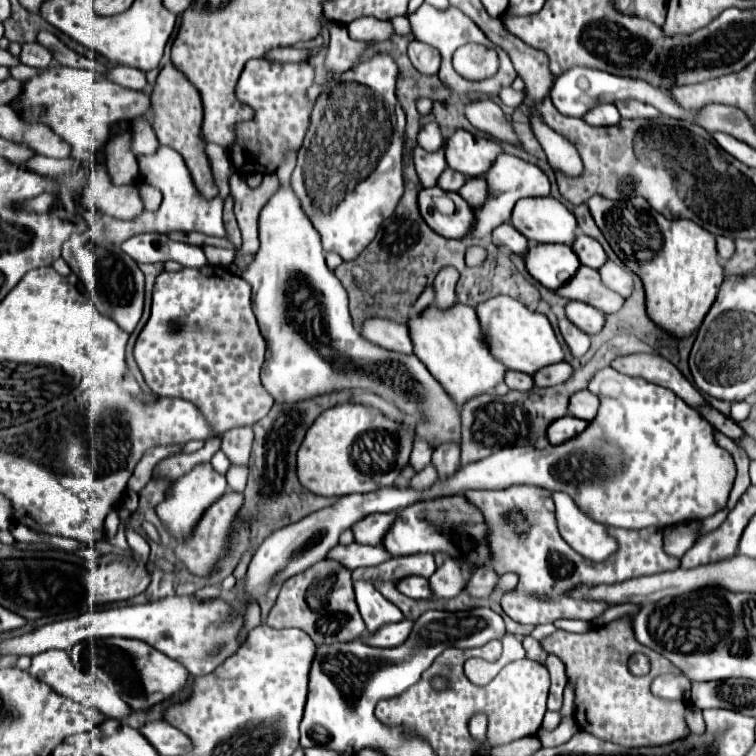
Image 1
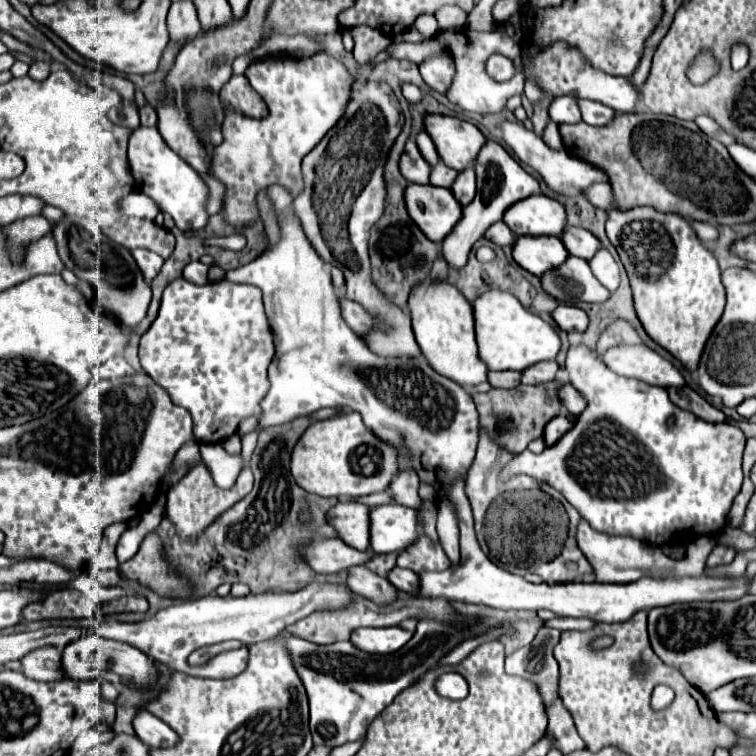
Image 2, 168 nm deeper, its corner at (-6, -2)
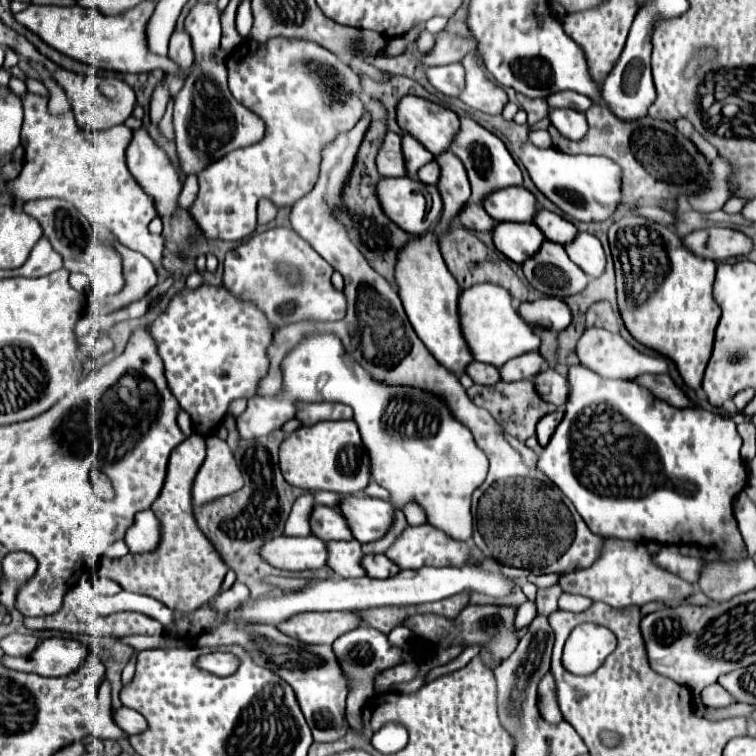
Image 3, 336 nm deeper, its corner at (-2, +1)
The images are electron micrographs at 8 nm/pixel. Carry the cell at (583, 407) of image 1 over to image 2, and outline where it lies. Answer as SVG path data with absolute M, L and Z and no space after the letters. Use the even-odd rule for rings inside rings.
M565 384L561 390L559 390L559 398L563 402L563 406L569 410L571 416L579 416L585 406L587 406L587 400L581 396L581 392L577 388L573 388L571 384Z

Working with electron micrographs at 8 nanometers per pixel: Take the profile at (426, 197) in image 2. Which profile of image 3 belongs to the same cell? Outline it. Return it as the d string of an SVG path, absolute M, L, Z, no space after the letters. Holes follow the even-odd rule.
M391 177L391 179L379 181L379 203L383 205L383 213L387 213L387 217L391 217L395 225L403 227L409 235L415 235L415 237L427 233L431 229L431 223L439 217L443 209L443 201L435 185L425 185L409 177L399 177L399 179Z

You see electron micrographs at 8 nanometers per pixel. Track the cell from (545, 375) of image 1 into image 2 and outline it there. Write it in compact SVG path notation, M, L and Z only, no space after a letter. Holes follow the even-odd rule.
M555 360L539 362L539 364L533 364L531 368L523 370L523 380L521 382L523 384L545 384L545 382L555 380L557 370L559 370L559 364Z

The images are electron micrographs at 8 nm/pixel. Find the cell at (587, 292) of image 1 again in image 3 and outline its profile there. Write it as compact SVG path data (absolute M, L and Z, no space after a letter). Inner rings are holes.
M543 241L539 253L521 267L537 291L557 299L581 293L589 283L589 277L567 257L563 245L553 241Z

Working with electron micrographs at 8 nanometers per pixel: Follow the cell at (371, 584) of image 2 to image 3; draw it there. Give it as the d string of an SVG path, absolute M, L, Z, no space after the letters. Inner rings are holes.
M327 541L327 565L341 577L363 577L365 571L361 567L361 543L351 541Z

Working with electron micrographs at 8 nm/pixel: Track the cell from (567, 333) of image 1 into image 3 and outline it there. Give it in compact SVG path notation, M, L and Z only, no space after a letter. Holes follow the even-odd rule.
M583 365L571 367L569 369L569 397L567 397L567 411L559 427L555 429L549 445L543 449L539 455L539 469L571 499L575 505L577 513L583 517L587 527L603 537L617 537L625 541L657 541L657 543L669 543L669 545L691 545L697 543L701 547L717 547L719 561L743 561L749 557L749 551L743 543L743 537L737 529L737 521L733 517L733 505L731 501L735 495L739 495L747 483L747 467L745 461L739 455L741 449L741 437L735 429L735 423L729 417L721 417L715 413L709 413L701 407L687 407L687 409L675 409L667 405L665 401L657 399L651 391L645 387L633 383L633 381L613 381L613 379L603 379L597 373L589 371Z

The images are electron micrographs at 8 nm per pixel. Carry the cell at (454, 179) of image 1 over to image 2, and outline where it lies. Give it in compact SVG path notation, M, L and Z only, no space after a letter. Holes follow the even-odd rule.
M439 162L431 172L431 184L441 186L441 188L451 188L451 184L455 182L457 174L459 172L455 172L453 168L447 168L443 162Z

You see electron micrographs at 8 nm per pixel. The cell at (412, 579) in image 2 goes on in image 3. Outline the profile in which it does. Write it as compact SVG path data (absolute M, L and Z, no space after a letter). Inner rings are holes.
M363 555L363 569L367 569L367 577L375 579L387 579L399 573L399 567L395 567L385 555Z

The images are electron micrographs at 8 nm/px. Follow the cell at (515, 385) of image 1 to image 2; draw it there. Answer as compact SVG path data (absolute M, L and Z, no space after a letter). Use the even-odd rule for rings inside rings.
M489 372L489 382L495 388L517 388L521 384L521 372Z

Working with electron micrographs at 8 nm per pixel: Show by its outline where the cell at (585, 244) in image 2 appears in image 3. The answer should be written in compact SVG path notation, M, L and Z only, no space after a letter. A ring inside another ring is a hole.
M539 207L539 213L535 213L535 225L543 231L543 235L549 241L555 241L561 245L565 245L567 241L573 241L577 235L577 229L571 221L567 221L561 215L551 213L543 207Z

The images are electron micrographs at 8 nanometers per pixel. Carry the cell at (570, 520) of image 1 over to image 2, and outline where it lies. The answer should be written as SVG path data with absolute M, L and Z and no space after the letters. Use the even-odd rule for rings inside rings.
M585 520L579 522L577 526L577 544L579 550L587 556L587 560L591 562L595 574L597 574L597 582L615 582L615 584L627 584L627 582L635 582L643 576L651 576L651 578L673 578L673 576L701 576L705 572L705 560L709 556L709 552L715 546L715 538L713 536L701 536L697 540L693 540L687 546L687 554L681 560L673 560L667 558L659 546L651 546L643 540L635 540L629 536L611 536L611 534L603 534L593 530Z

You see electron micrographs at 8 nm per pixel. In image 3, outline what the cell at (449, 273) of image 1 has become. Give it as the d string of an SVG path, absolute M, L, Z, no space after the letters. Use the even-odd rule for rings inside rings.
M463 115L459 119L461 119L461 125L459 125L459 133L455 135L455 141L451 141L451 151L461 159L461 163L467 169L471 191L473 191L469 201L471 203L481 203L487 193L493 193L497 189L511 187L511 185L521 185L523 183L521 169L517 167L517 163L509 155L503 141L497 135L493 135L491 131L487 131L485 127L481 127L471 117Z

